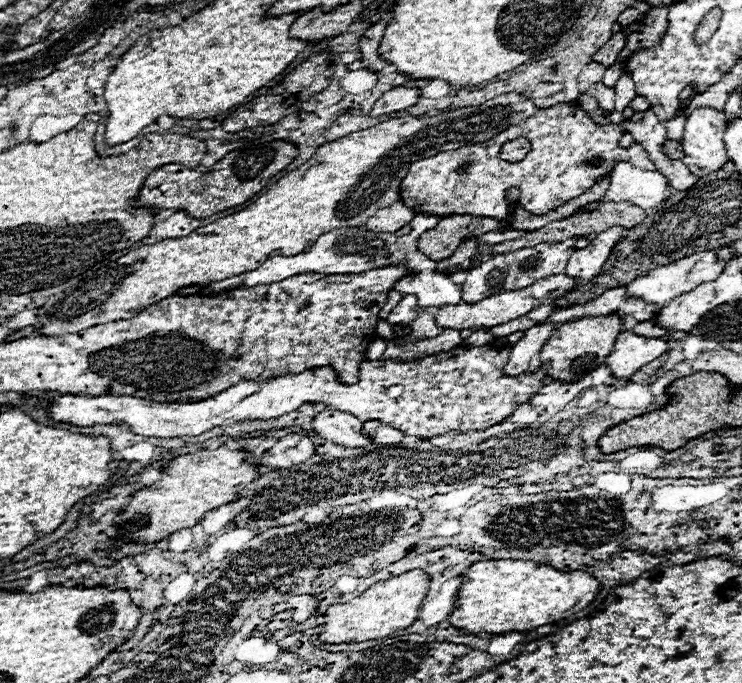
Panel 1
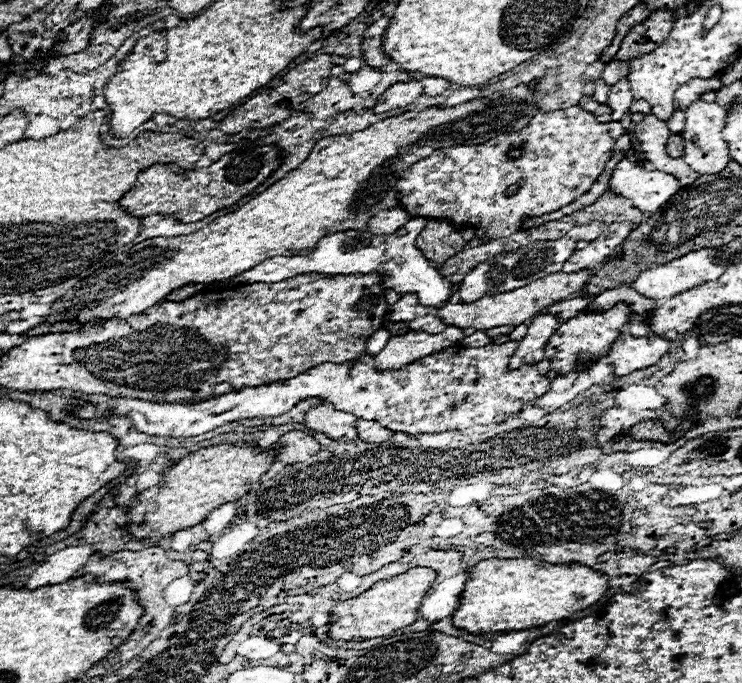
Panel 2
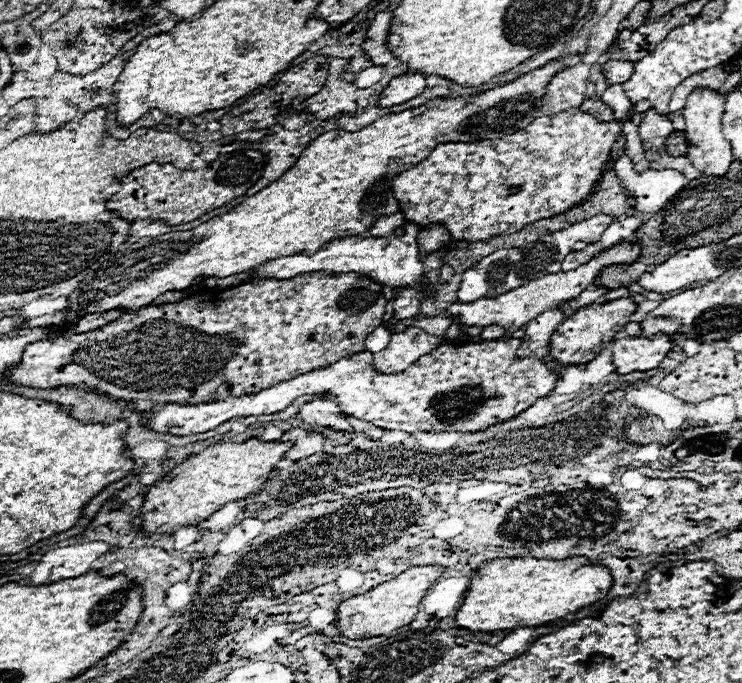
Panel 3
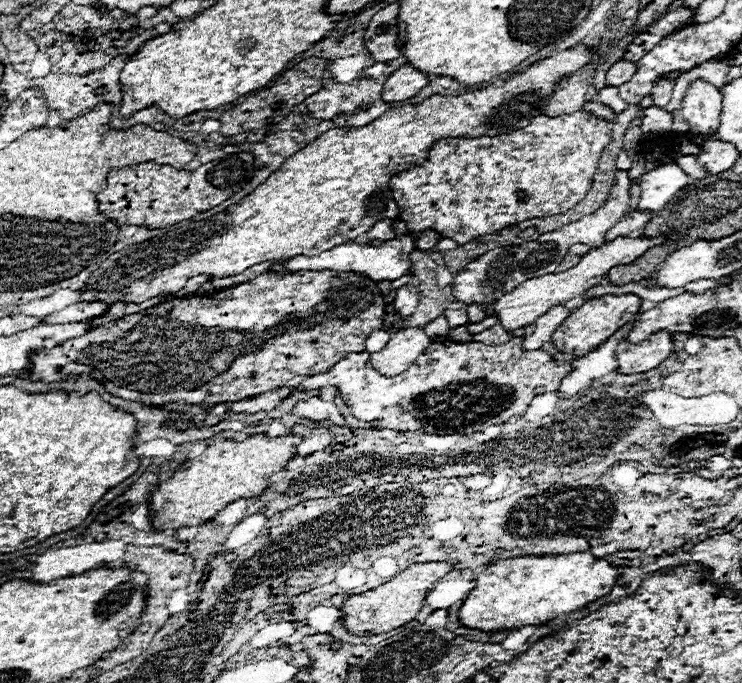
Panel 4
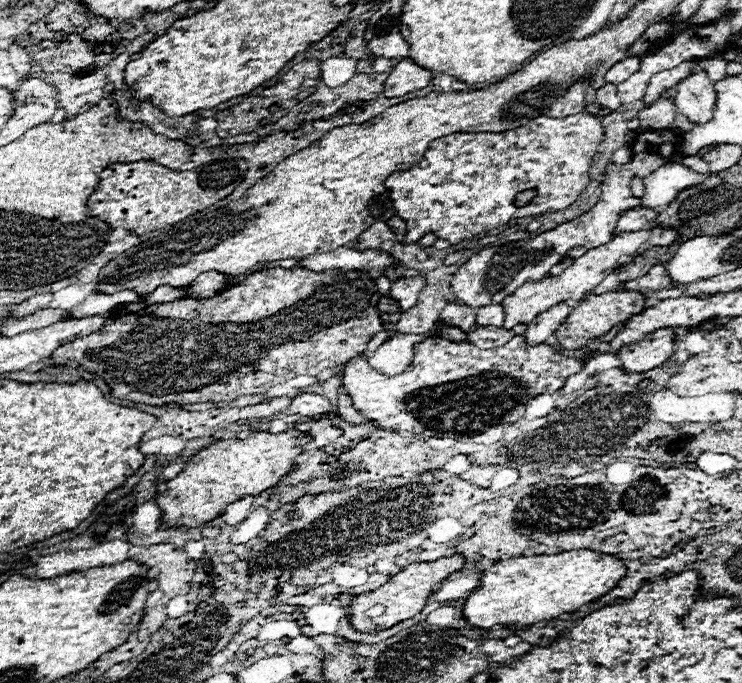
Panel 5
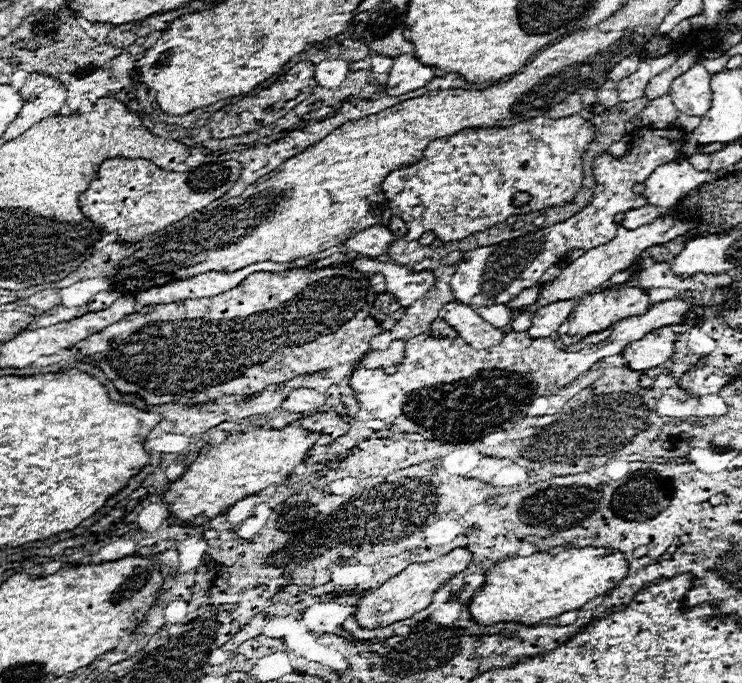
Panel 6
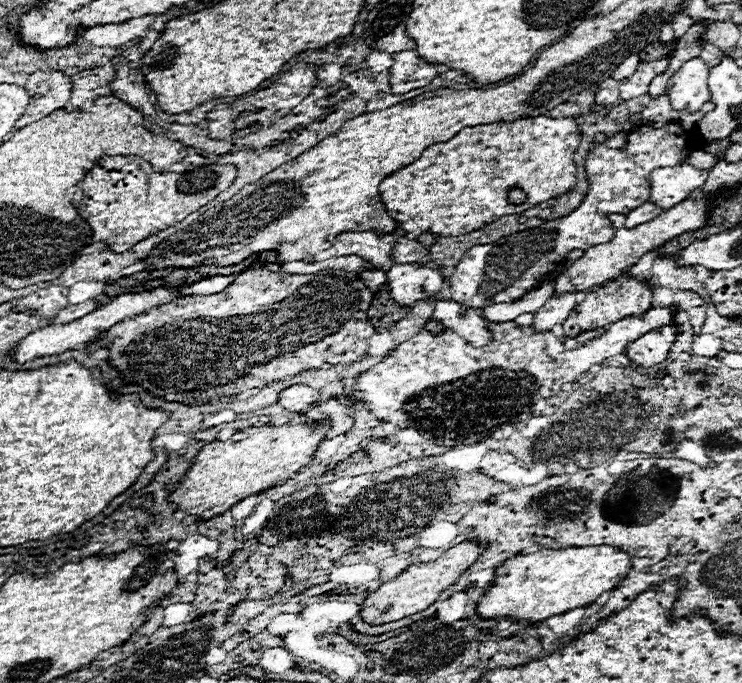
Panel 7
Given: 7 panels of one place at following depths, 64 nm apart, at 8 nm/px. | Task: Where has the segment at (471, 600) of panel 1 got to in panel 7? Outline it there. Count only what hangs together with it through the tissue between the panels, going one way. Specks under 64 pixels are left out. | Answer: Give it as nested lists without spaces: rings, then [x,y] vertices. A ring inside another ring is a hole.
[[[570,546],[516,556],[494,570],[492,586],[480,596],[476,612],[488,620],[516,618],[542,622],[550,616],[592,604],[602,592],[616,588],[628,576],[630,568],[630,556],[614,546]]]

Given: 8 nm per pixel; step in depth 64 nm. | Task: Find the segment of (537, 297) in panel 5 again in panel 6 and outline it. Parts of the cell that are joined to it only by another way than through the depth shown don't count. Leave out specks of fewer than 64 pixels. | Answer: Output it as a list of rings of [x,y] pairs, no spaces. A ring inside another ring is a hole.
[[[672,214],[660,216],[652,224],[640,226],[636,230],[626,230],[624,226],[618,226],[618,234],[616,234],[614,240],[610,240],[608,244],[596,246],[592,250],[586,250],[584,256],[580,256],[570,266],[566,266],[558,278],[554,278],[550,282],[544,282],[544,284],[536,284],[532,288],[524,288],[524,292],[520,292],[520,296],[516,296],[516,300],[510,300],[506,306],[510,310],[524,310],[528,314],[534,314],[534,312],[538,312],[540,308],[544,308],[552,302],[582,298],[584,294],[590,294],[590,290],[602,286],[612,274],[622,272],[628,266],[632,266],[646,248],[656,246],[656,244],[666,244],[666,242],[678,238],[680,234],[684,234],[688,228],[696,228],[696,222],[694,220],[692,222],[680,220],[680,218],[674,218]]]

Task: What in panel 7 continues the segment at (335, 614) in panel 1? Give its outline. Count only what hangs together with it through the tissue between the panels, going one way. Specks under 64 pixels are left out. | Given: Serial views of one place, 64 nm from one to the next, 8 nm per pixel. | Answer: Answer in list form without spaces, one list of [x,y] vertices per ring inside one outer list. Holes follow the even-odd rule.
[[[462,542],[454,548],[450,548],[446,554],[442,554],[438,560],[434,562],[426,562],[426,564],[412,564],[408,566],[400,576],[384,582],[376,592],[368,594],[368,598],[362,602],[362,610],[360,610],[360,618],[372,626],[378,624],[388,624],[388,622],[396,622],[402,620],[406,616],[412,616],[416,612],[426,610],[430,604],[436,602],[438,594],[444,592],[448,586],[456,584],[456,580],[460,578],[460,574],[464,570],[468,570],[476,558],[482,552],[482,544],[476,542]]]

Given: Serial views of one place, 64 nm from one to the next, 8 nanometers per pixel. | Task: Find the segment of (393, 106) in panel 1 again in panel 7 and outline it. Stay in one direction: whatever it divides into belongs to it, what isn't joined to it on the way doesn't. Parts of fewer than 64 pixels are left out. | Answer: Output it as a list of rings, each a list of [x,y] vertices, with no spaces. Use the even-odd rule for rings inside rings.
[[[414,50],[394,54],[394,64],[390,68],[390,88],[392,94],[406,94],[416,88],[428,86],[438,76],[434,64],[420,60]]]

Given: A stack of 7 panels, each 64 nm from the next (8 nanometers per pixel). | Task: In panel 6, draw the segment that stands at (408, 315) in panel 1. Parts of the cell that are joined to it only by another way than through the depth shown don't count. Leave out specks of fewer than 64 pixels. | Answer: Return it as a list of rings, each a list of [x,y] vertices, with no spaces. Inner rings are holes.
[[[358,258],[350,268],[360,272],[382,272],[386,276],[388,292],[408,308],[412,302],[422,298],[434,284],[432,272],[410,272],[406,266],[394,262],[378,262],[368,258]]]

